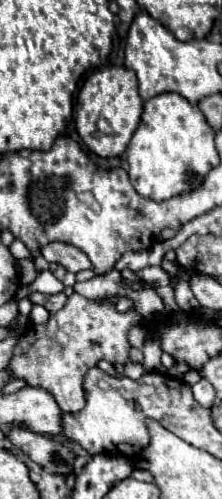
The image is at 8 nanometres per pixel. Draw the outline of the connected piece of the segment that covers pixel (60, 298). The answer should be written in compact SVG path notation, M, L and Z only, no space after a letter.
M32 292L32 294L28 294L28 300L30 300L32 304L44 306L50 314L54 314L54 312L58 312L58 310L66 304L66 294L62 292L62 294L48 296L48 294L40 294L40 292Z

